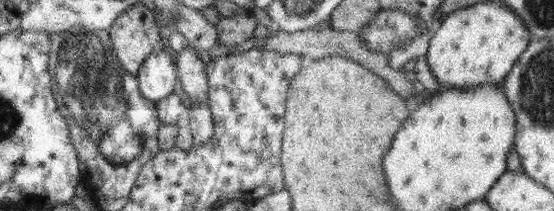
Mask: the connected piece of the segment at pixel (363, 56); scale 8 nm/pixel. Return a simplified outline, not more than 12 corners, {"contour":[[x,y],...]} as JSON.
{"contour":[[275,29],[258,45],[311,60],[344,55],[381,76],[404,100],[415,94],[404,71],[372,52],[357,32]]}

